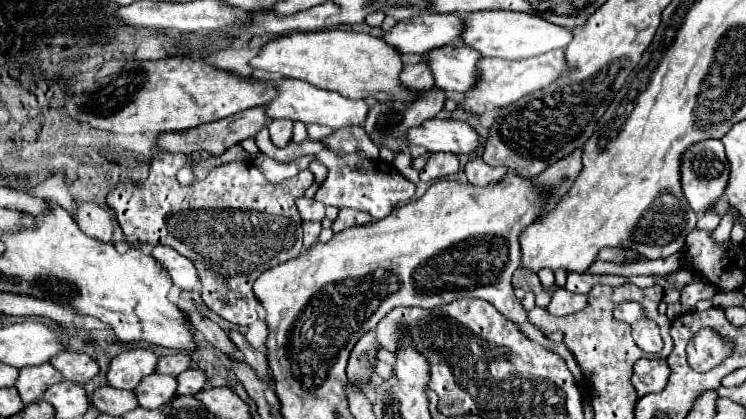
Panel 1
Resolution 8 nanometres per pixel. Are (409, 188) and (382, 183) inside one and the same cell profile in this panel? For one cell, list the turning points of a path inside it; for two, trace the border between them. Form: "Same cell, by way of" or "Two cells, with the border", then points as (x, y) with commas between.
Same cell, by way of (396, 182)

